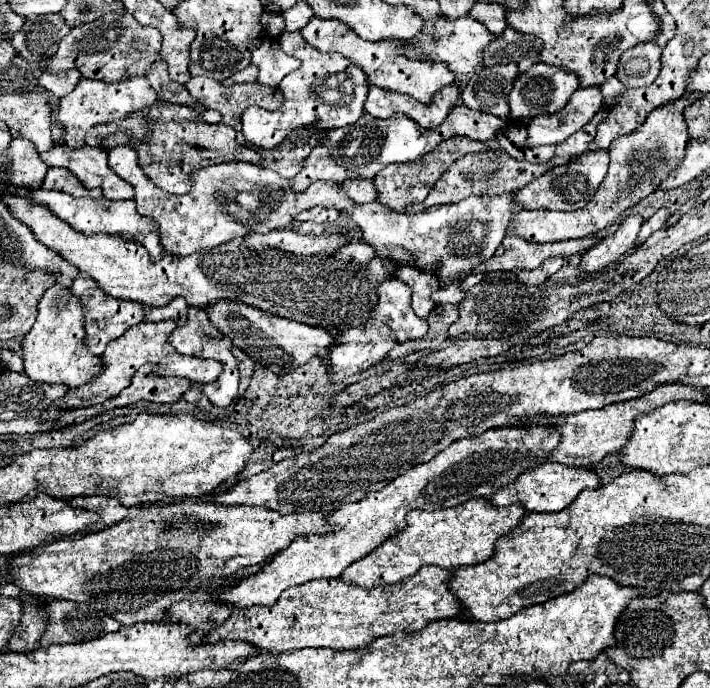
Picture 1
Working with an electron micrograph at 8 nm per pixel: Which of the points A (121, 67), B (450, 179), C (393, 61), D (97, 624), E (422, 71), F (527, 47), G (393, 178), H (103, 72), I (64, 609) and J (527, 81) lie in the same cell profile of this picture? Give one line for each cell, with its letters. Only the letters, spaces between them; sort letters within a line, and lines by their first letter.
A H
B
C E
D I
F
G
J

